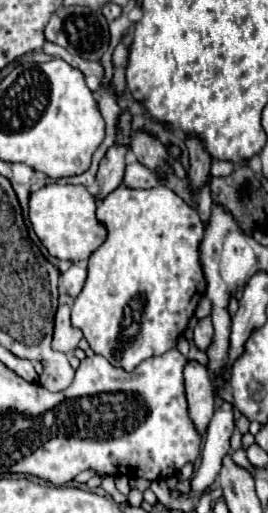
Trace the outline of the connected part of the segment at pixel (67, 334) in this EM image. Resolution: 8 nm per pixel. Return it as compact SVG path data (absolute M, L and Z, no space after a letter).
M59 305L55 315L55 333L53 333L53 349L61 353L75 351L77 343L81 341L83 333L81 329L71 325L71 309L69 305Z

